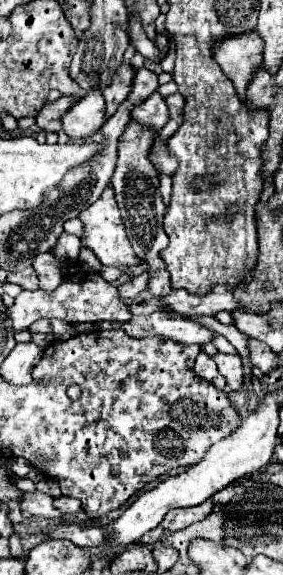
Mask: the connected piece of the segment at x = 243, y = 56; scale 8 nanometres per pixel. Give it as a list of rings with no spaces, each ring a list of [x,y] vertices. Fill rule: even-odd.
[[[257,29],[215,41],[213,57],[225,77],[231,79],[241,101],[245,101],[245,91],[249,87],[249,79],[253,79],[253,71],[263,63],[263,47],[265,43]]]

